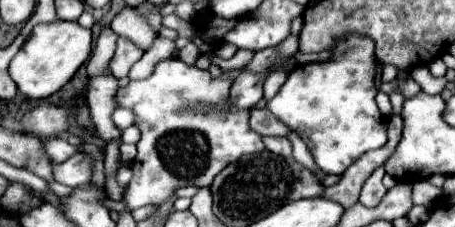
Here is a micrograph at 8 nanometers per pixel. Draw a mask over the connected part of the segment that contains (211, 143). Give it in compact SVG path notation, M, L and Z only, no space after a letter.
M172 57L158 61L148 79L130 81L128 87L118 89L118 105L136 113L136 125L142 131L138 155L132 161L134 177L124 191L124 203L130 211L142 205L162 205L180 187L208 187L212 179L232 161L238 161L242 155L264 151L262 137L248 125L248 111L180 111L192 101L206 101L216 107L224 105L236 73L240 73L240 69L226 71L214 79L208 71Z

